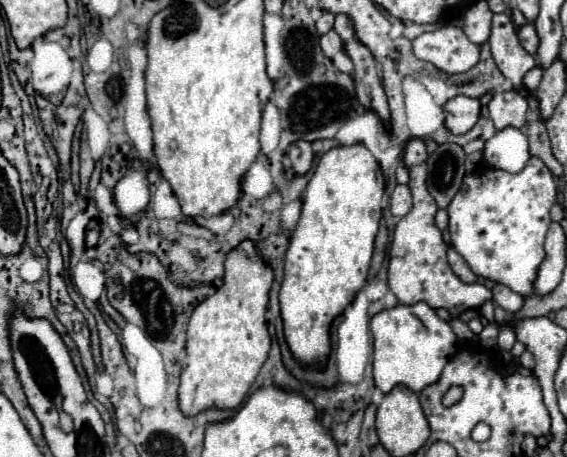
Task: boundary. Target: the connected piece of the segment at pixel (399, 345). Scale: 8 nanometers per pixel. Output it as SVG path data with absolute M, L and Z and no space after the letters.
M426 303L396 305L374 315L370 321L374 337L374 383L382 393L396 385L406 385L412 391L422 391L440 379L444 365L456 353L456 333L442 321Z

